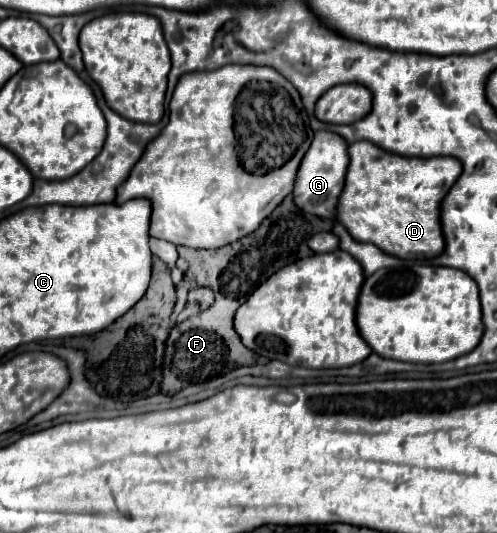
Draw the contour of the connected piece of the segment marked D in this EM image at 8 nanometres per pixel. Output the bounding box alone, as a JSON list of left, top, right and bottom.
[338,142,462,260]

